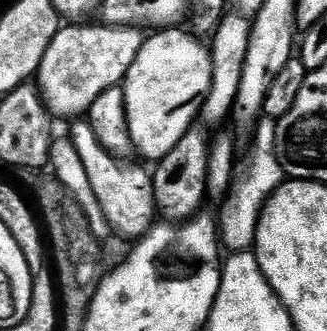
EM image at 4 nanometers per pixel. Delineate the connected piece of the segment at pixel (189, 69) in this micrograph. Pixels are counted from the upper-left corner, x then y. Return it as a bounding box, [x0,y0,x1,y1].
[121,27,213,163]

